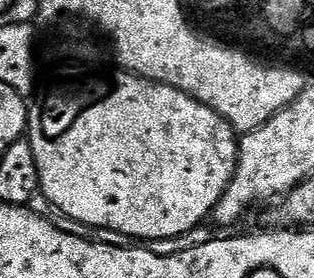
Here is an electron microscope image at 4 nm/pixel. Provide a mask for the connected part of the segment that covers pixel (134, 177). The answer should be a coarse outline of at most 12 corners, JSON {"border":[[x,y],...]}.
{"border":[[120,67],[36,90],[40,196],[141,243],[212,214],[238,134]]}

